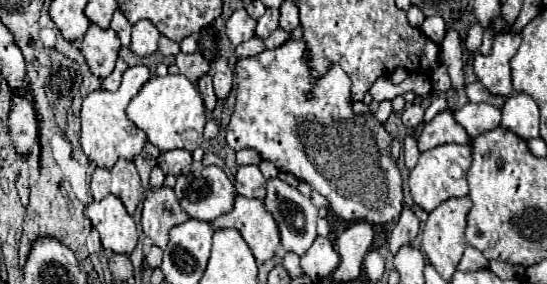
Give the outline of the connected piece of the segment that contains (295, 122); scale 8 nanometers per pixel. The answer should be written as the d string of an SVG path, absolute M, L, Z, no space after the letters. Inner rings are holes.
M298 39L286 41L278 49L266 49L256 57L240 59L236 63L236 81L236 107L226 129L226 141L234 151L244 147L254 149L262 159L272 161L280 171L288 171L300 181L306 181L314 191L322 193L328 199L332 211L346 221L384 225L398 219L404 207L404 195L400 169L390 157L392 137L372 113L352 113L350 79L338 65L334 65L322 79L310 81L304 59L304 41ZM308 91L312 91L312 99L306 99Z

